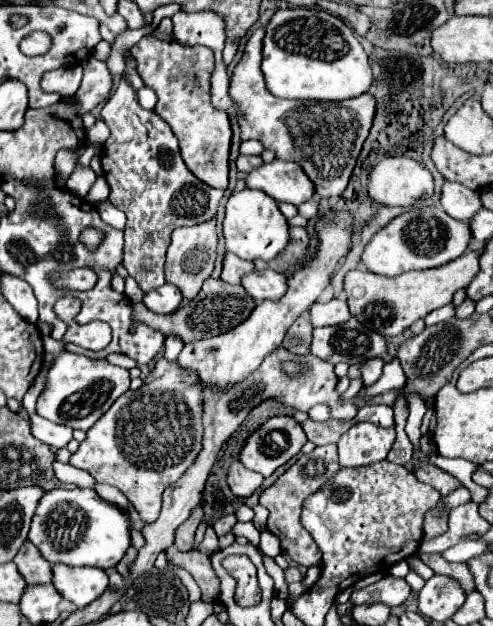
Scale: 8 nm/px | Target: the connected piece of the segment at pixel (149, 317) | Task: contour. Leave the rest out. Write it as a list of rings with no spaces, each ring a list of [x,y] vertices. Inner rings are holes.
[[[209,277],[191,303],[185,303],[183,309],[177,309],[175,313],[167,315],[165,319],[163,319],[163,315],[155,315],[155,313],[147,311],[147,307],[143,307],[143,303],[131,303],[131,305],[133,305],[133,319],[135,321],[141,321],[147,327],[161,331],[163,335],[177,333],[185,343],[189,343],[189,341],[213,337],[213,335],[219,335],[219,333],[233,329],[235,325],[239,325],[243,319],[249,317],[249,313],[255,307],[255,301],[245,293],[245,289],[241,285],[229,285],[221,279]]]

